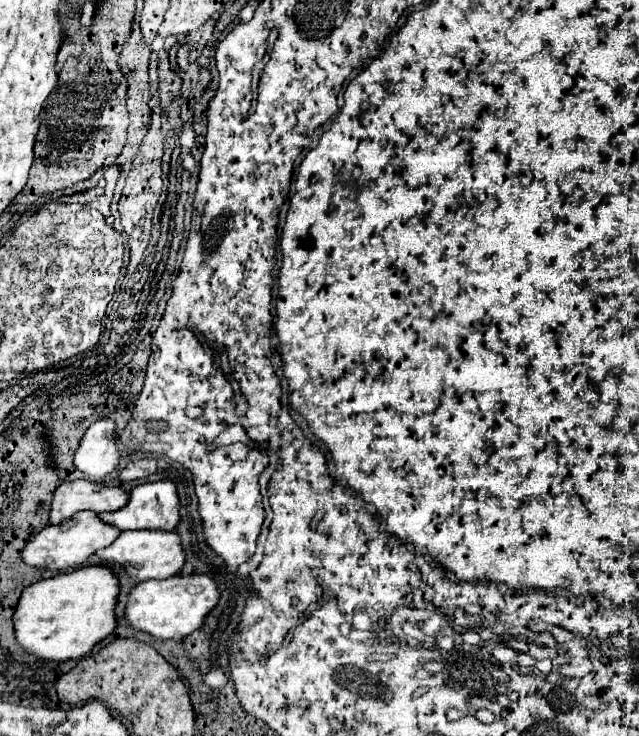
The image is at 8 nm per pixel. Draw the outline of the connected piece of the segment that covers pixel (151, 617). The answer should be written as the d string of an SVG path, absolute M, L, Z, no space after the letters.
M191 574L191 576L173 576L165 580L147 580L137 584L127 602L127 622L143 632L149 632L155 638L185 638L191 632L203 626L205 616L217 606L221 592L217 582L207 574Z

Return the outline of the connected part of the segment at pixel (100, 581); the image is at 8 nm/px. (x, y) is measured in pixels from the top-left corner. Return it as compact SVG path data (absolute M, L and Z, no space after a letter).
M83 566L27 586L19 598L13 624L19 644L43 660L79 660L117 628L115 604L119 578L107 566Z

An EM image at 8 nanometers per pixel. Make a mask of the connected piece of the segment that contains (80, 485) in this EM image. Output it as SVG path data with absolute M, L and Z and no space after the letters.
M73 480L65 482L55 490L51 504L51 524L61 524L81 510L111 512L119 510L129 502L129 490L111 488L97 482Z

